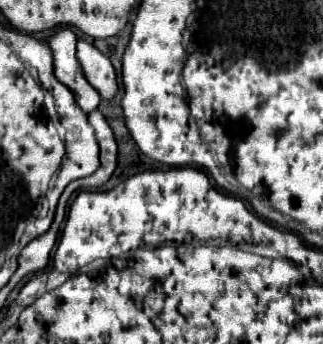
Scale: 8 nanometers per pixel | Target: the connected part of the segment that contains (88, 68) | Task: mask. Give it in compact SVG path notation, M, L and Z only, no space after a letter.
M78 40L76 58L90 86L94 86L104 100L112 100L118 92L116 72L112 62L100 50L96 50L90 42L84 42L84 40Z

